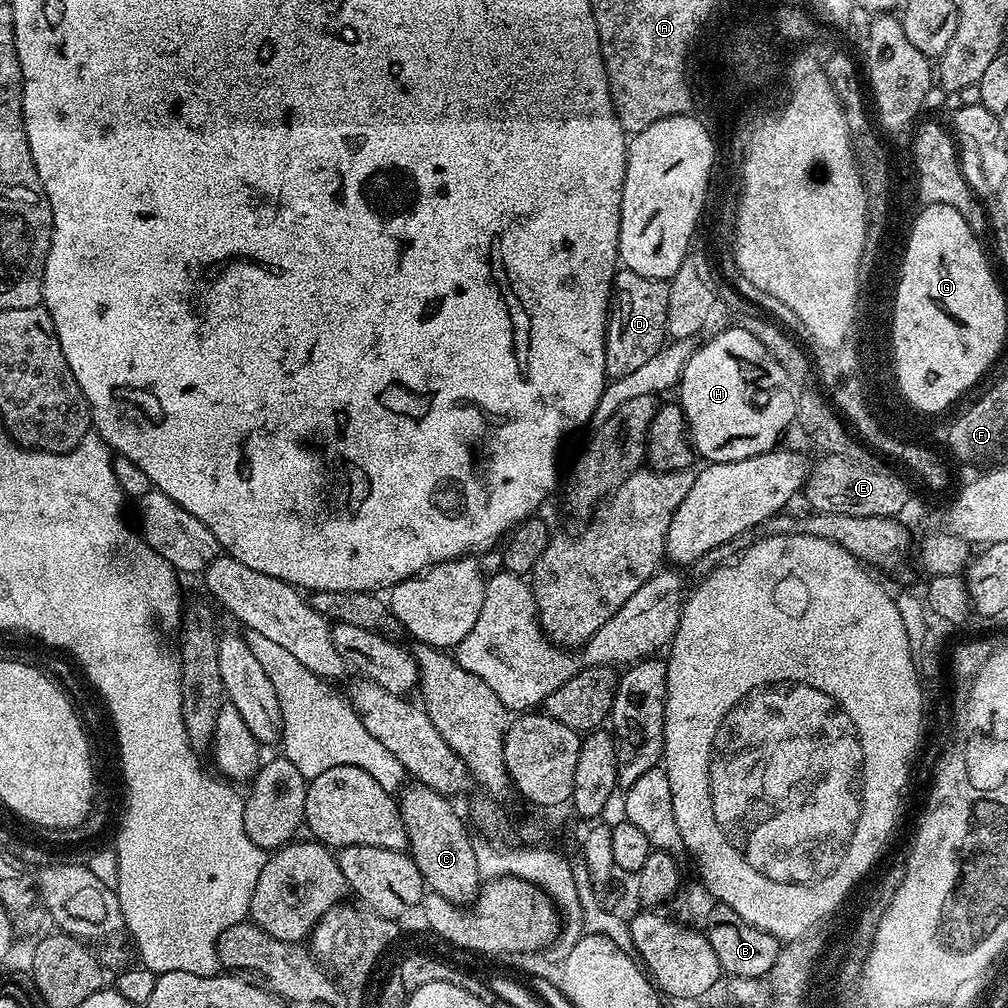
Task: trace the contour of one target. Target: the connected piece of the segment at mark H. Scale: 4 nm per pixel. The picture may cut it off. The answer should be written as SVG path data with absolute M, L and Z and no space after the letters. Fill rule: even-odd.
M731 326L731 328L724 328L717 334L713 340L708 340L704 345L697 347L693 351L692 356L685 364L684 372L680 376L678 383L678 391L680 390L680 397L678 397L678 403L680 409L684 411L684 417L688 423L688 435L690 437L690 443L694 449L695 455L704 459L704 462L708 464L721 464L722 462L738 462L739 460L745 460L746 458L754 458L760 456L764 452L773 451L777 447L776 444L780 440L780 435L787 430L788 427L793 427L794 419L796 417L796 399L789 399L788 388L782 382L781 372L776 368L772 369L772 364L767 364L760 358L757 359L756 354L759 351L758 345L752 340L750 336L744 335L744 329L740 329L737 326ZM754 365L755 374L749 370L750 366Z

